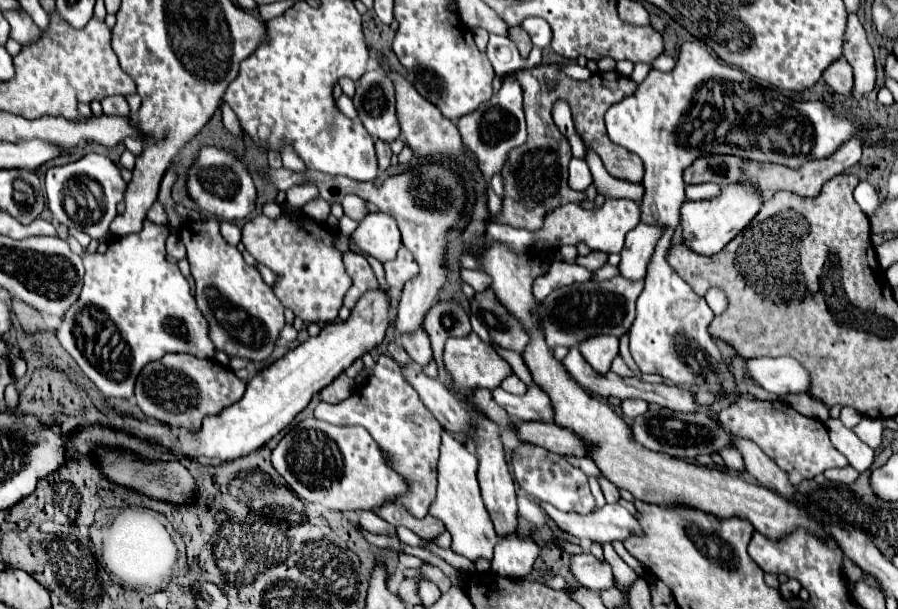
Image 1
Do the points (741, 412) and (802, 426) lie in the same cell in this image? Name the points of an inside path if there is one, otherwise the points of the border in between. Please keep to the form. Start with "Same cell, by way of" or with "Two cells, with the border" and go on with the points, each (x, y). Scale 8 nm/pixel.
Same cell, by way of (746, 418), (761, 415), (771, 424), (792, 436)

